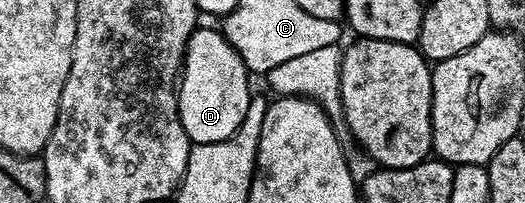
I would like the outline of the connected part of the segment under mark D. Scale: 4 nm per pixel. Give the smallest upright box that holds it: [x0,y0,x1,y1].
[177,27,253,144]

